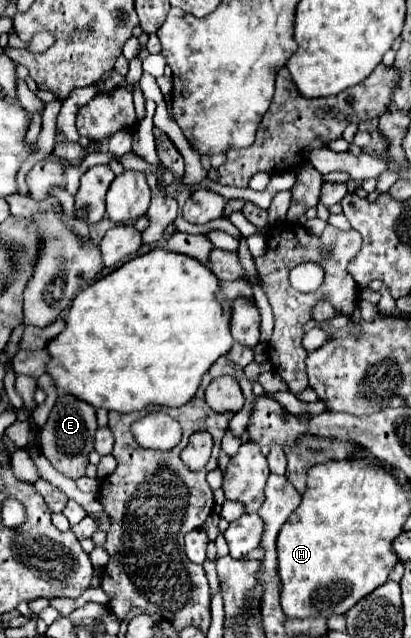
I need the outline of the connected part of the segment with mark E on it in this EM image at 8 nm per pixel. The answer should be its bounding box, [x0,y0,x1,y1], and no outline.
[39,394,97,480]

